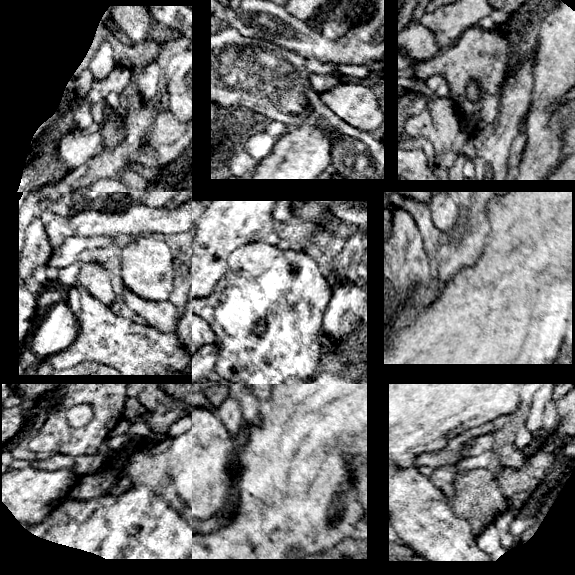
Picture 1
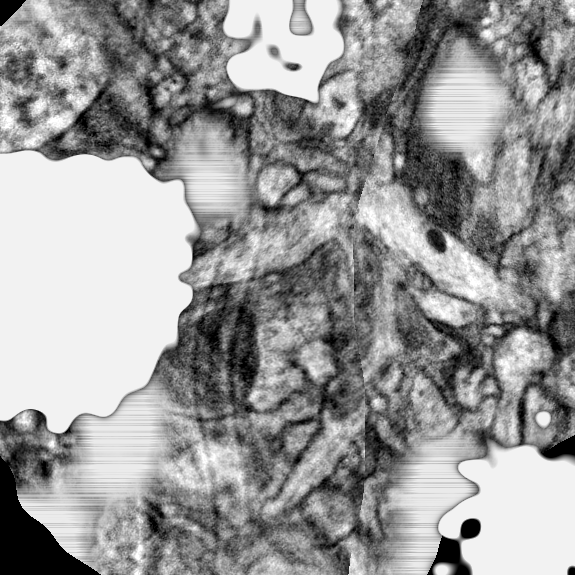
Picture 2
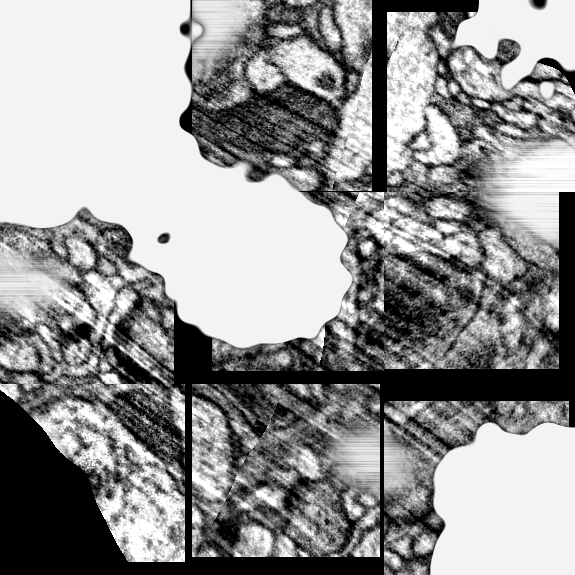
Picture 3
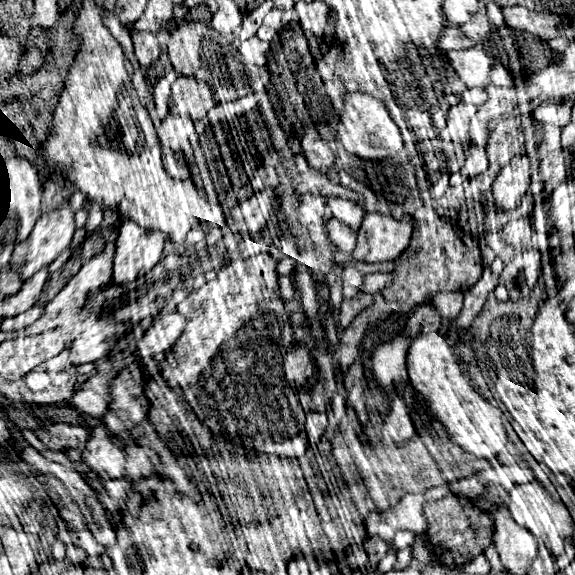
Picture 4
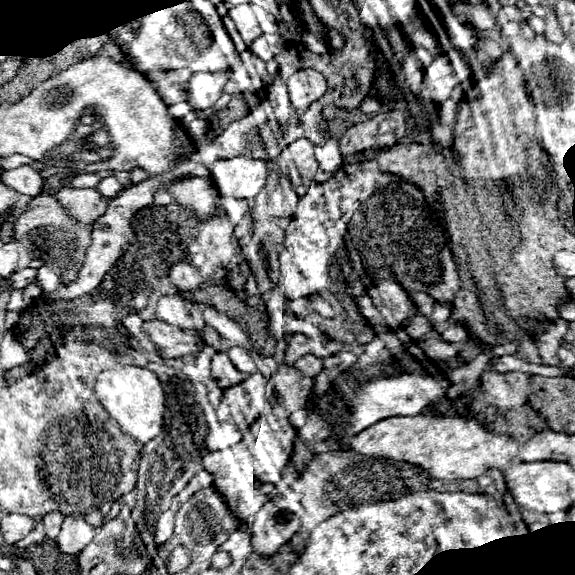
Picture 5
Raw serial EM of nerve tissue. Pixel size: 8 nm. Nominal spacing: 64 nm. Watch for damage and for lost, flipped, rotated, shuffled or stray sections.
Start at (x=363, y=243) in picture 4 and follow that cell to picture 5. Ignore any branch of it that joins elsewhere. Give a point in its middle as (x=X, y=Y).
(x=243, y=402)

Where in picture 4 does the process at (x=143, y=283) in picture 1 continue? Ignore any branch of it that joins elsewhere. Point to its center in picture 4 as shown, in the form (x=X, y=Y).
(x=367, y=131)

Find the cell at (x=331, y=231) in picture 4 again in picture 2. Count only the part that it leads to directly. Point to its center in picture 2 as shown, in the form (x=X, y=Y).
(x=298, y=195)

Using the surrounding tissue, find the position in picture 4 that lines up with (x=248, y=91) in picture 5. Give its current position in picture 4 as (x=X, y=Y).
(x=37, y=295)

